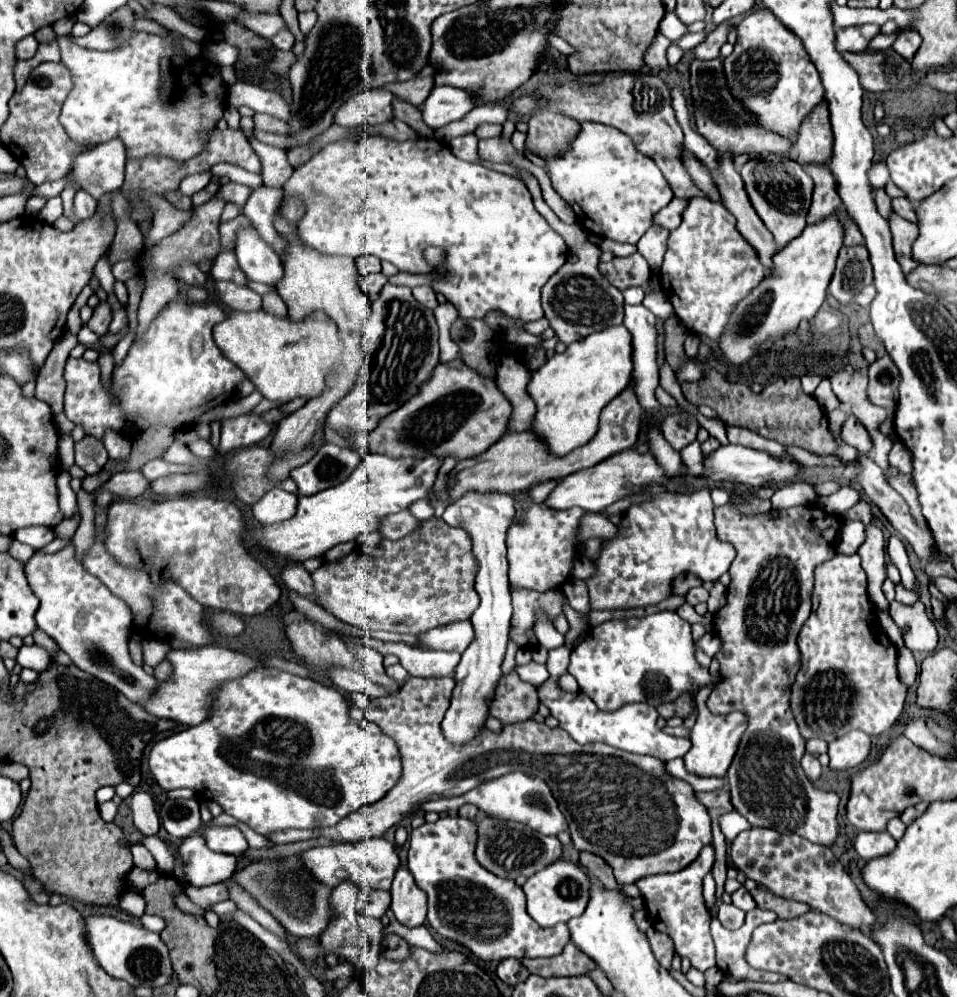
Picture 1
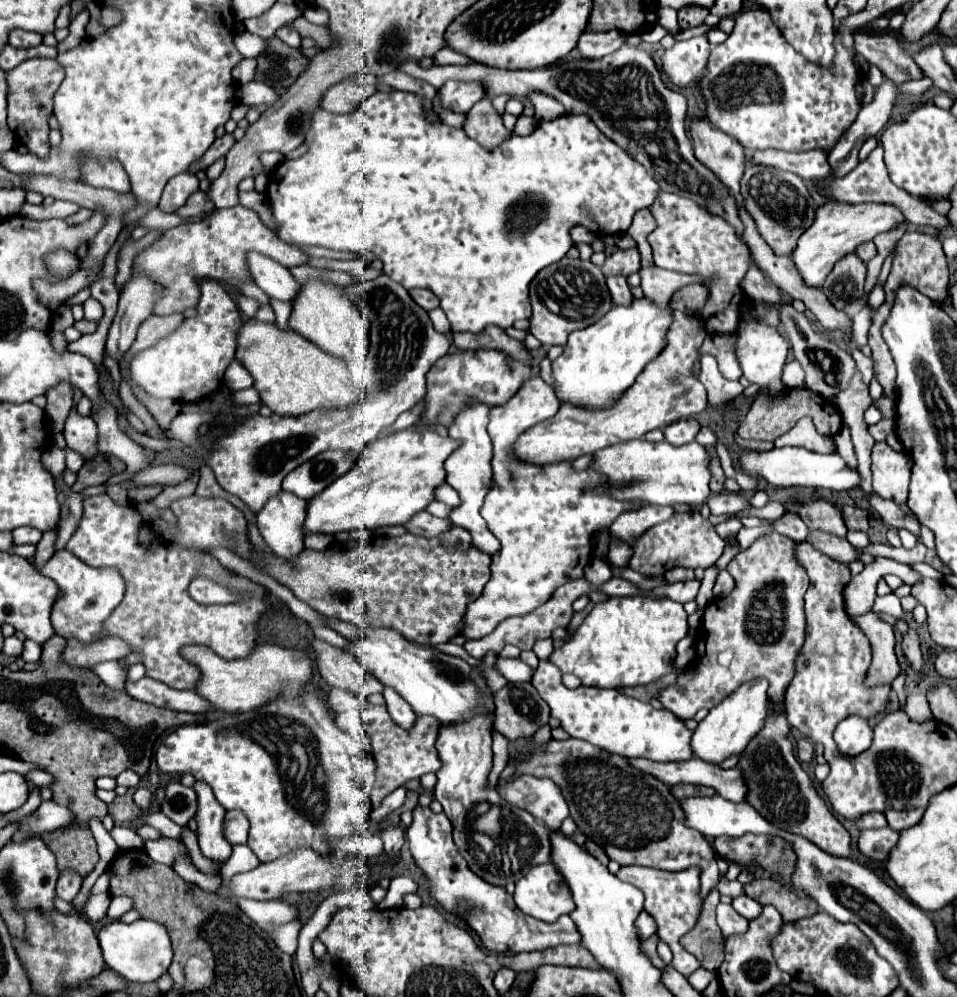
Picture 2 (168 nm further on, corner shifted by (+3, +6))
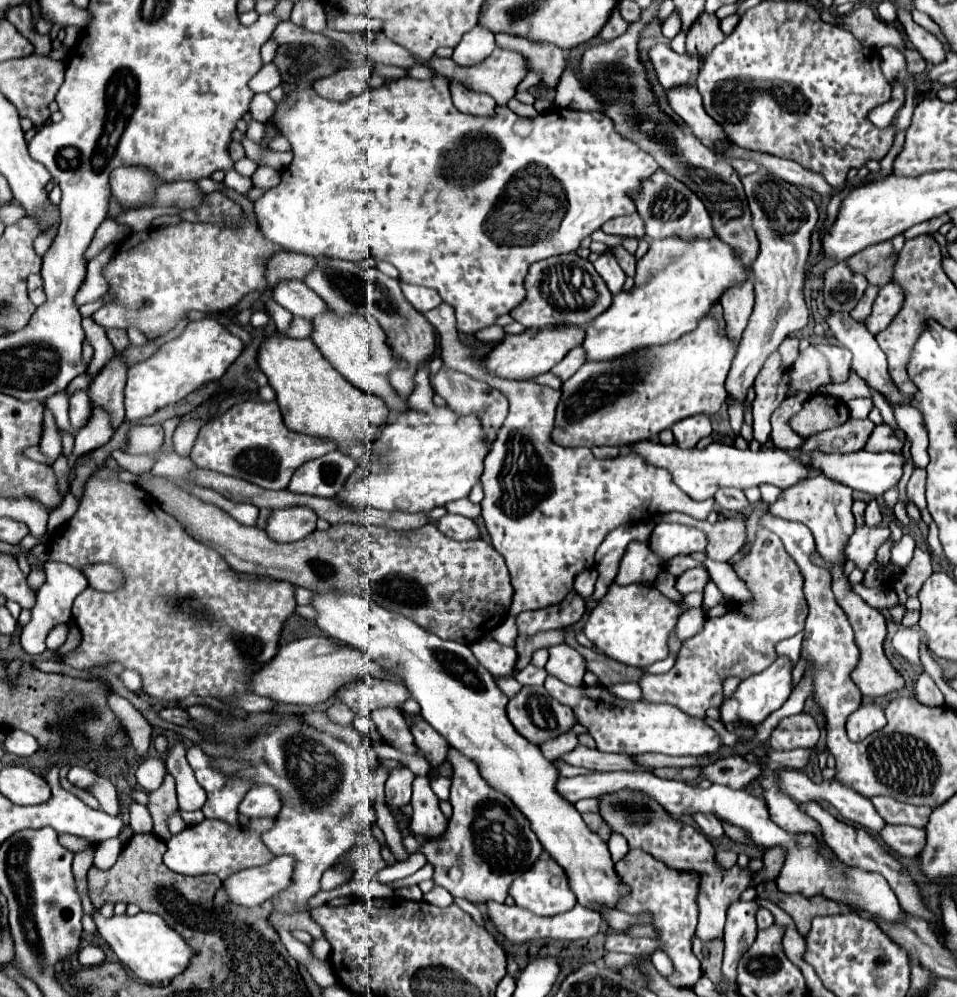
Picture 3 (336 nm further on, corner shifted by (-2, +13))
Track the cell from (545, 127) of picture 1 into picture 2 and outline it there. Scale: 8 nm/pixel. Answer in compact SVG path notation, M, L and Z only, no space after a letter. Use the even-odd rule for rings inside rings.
M533 92L527 96L533 106L535 106L535 118L537 120L555 120L559 116L565 114L565 108L561 106L561 102L557 102L555 98L551 98L549 94L541 94L541 92Z

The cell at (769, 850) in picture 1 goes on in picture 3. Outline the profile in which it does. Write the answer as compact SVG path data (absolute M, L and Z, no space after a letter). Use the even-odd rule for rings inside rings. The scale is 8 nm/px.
M698 813L698 815L694 815L694 821L700 825L700 829L708 837L712 837L712 839L724 839L724 827L722 827L722 823L714 815Z

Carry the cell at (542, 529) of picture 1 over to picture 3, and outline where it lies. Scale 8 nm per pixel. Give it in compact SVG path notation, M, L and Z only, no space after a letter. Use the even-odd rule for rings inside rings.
M440 303L436 309L428 311L426 319L430 319L430 323L440 335L440 355L446 367L490 383L502 395L506 395L506 399L516 399L516 401L508 401L510 403L508 417L500 427L490 453L484 459L484 473L480 477L480 483L484 489L482 519L490 535L490 543L506 561L506 567L510 571L510 583L514 587L512 603L506 611L508 617L514 617L520 611L542 609L542 607L560 603L566 597L566 593L572 589L574 577L580 571L594 567L594 553L598 545L618 525L648 521L668 511L680 511L680 513L692 515L694 519L708 517L708 513L714 507L714 499L700 501L700 503L692 501L686 493L674 487L670 473L666 469L646 465L644 459L636 457L634 453L622 453L614 459L596 459L588 447L566 449L550 443L550 427L554 427L554 415L562 393L552 387L538 385L534 381L508 381L508 379L492 377L480 361L478 349L466 347L464 343L460 343L454 309L448 303Z

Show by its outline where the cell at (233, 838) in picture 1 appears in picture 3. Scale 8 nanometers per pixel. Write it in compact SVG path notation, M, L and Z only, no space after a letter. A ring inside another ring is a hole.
M252 787L238 807L240 815L248 819L256 817L274 817L280 811L278 795L274 795L272 787Z

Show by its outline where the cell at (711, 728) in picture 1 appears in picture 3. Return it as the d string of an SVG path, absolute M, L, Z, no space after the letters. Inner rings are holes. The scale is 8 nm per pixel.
M778 657L768 669L764 669L762 673L752 675L750 679L744 679L738 689L722 701L720 705L720 721L724 725L758 725L762 723L770 713L774 713L776 709L782 707L782 703L788 699L790 691L792 691L792 663L786 657Z

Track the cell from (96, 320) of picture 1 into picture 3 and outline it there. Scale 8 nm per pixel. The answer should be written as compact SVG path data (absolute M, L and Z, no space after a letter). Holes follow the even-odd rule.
M106 329L106 335L108 335L108 339L110 339L110 343L114 345L116 351L122 351L130 345L128 335L126 335L124 329Z

